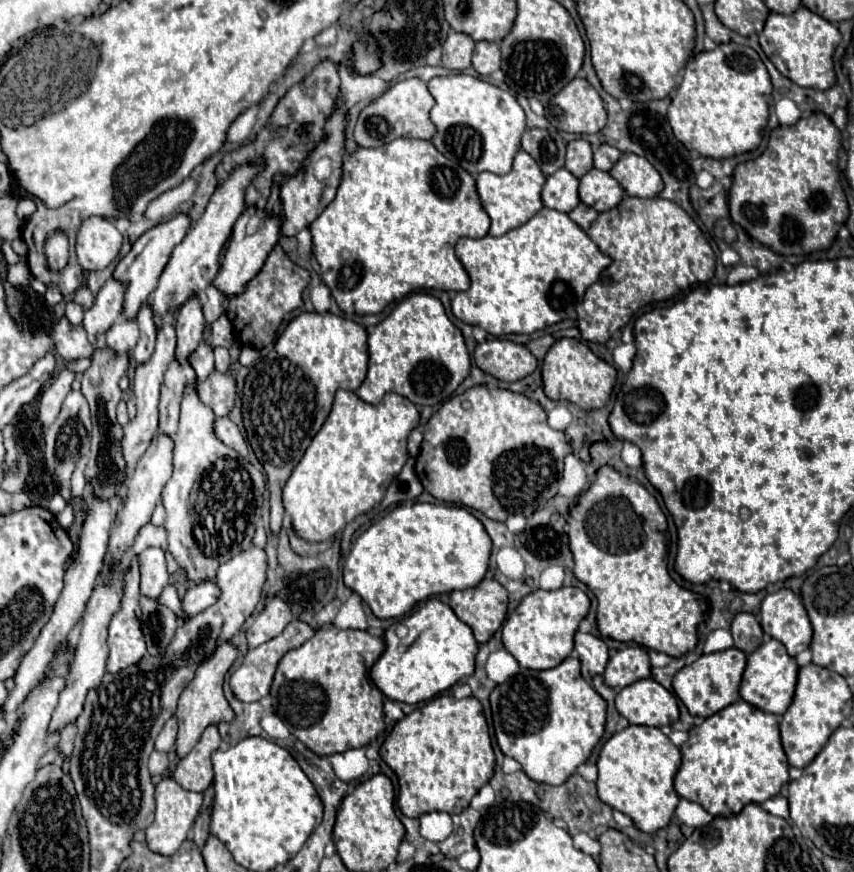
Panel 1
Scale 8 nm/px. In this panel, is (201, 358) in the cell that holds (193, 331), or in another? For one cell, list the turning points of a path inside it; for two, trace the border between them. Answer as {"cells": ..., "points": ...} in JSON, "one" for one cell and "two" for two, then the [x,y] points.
{"cells":"two","points":[[189,360],[191,353],[193,353],[201,339],[203,339],[206,326]]}

